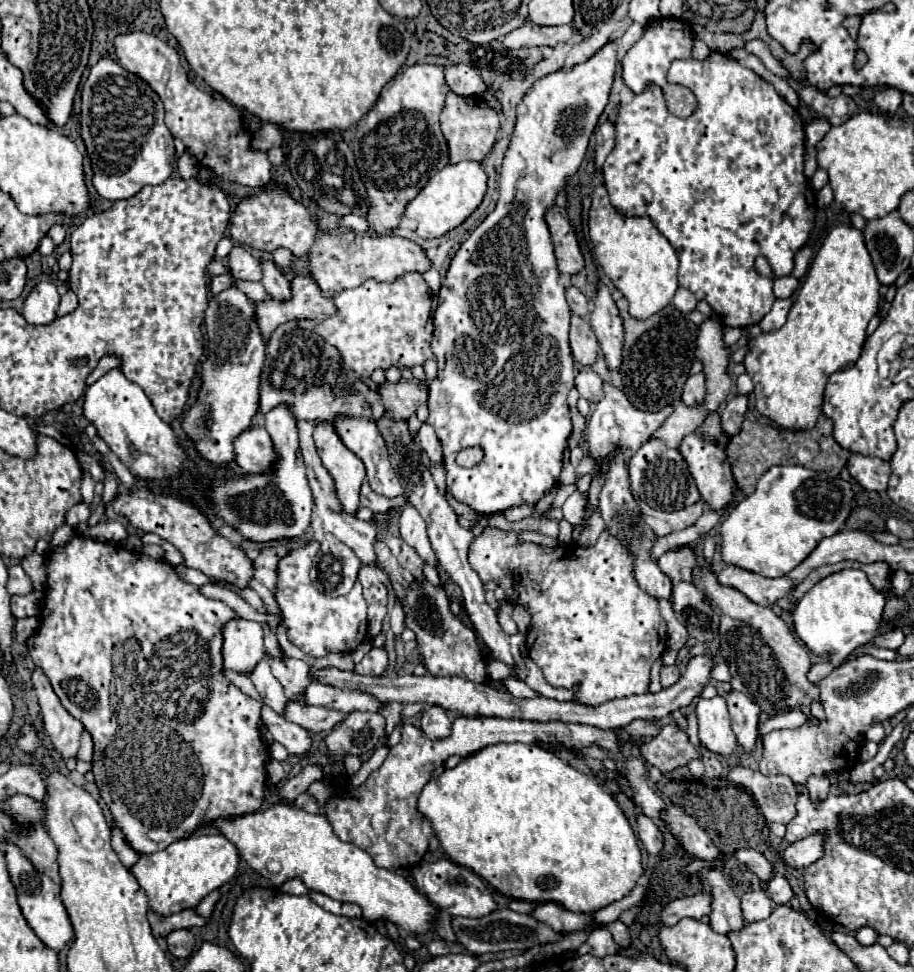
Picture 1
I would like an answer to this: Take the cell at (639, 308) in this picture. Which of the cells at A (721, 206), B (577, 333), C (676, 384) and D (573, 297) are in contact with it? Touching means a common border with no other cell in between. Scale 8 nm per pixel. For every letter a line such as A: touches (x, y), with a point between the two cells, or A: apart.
A: touches (653, 225)
B: apart
C: touches (646, 317)
D: apart

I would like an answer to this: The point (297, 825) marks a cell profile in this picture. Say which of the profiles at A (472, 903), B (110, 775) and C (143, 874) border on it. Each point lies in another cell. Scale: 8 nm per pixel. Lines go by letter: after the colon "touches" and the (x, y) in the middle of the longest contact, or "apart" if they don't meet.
A: touches (421, 892)
B: touches (237, 815)
C: touches (229, 841)

